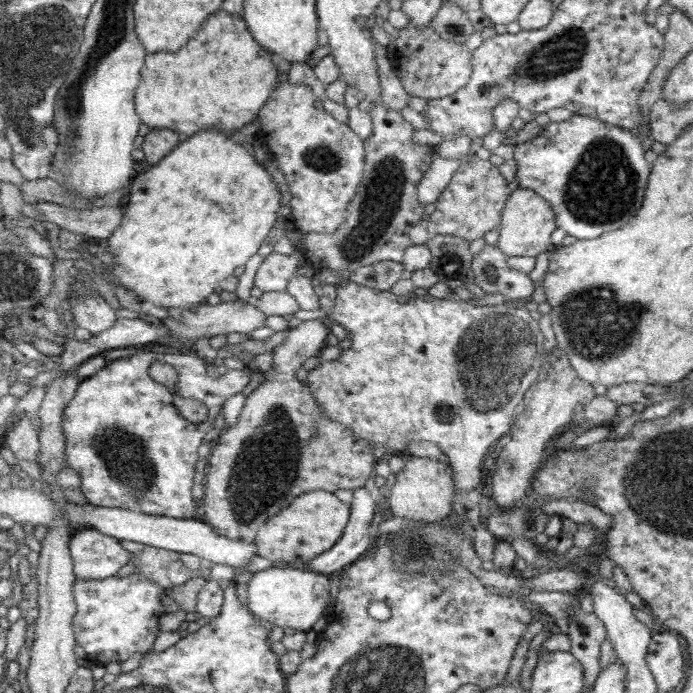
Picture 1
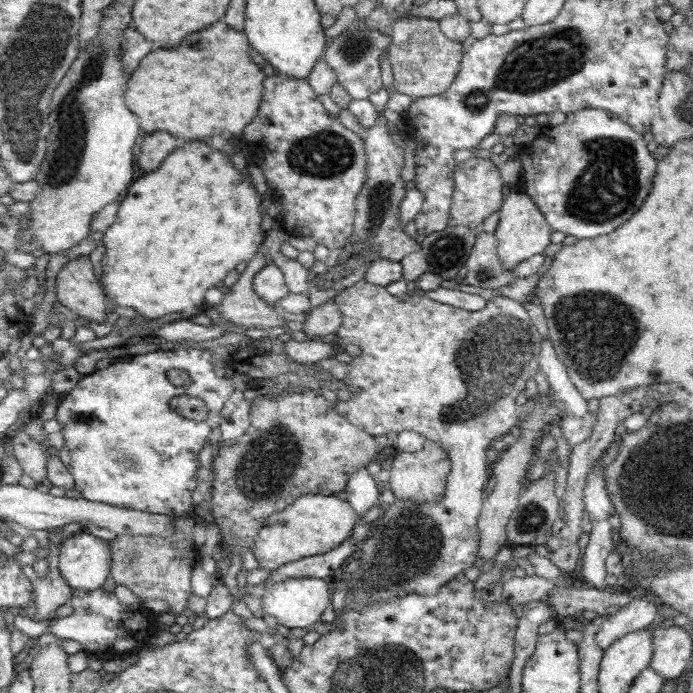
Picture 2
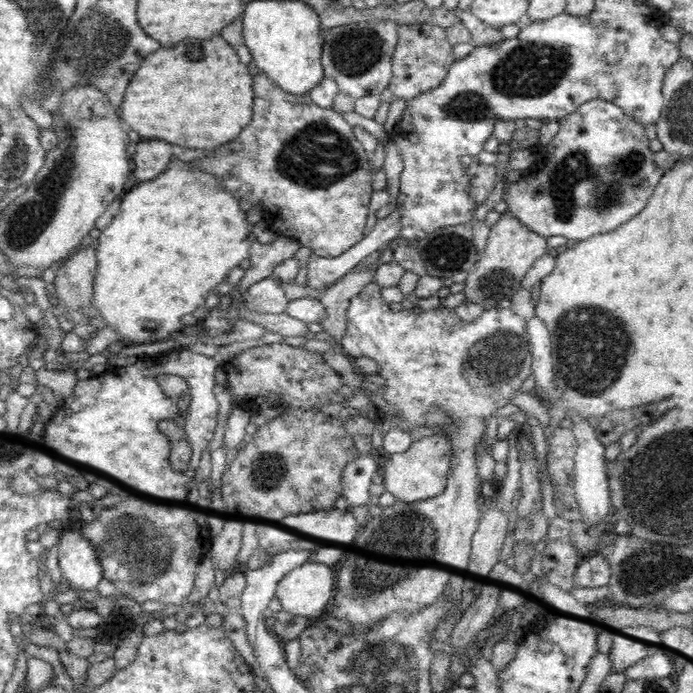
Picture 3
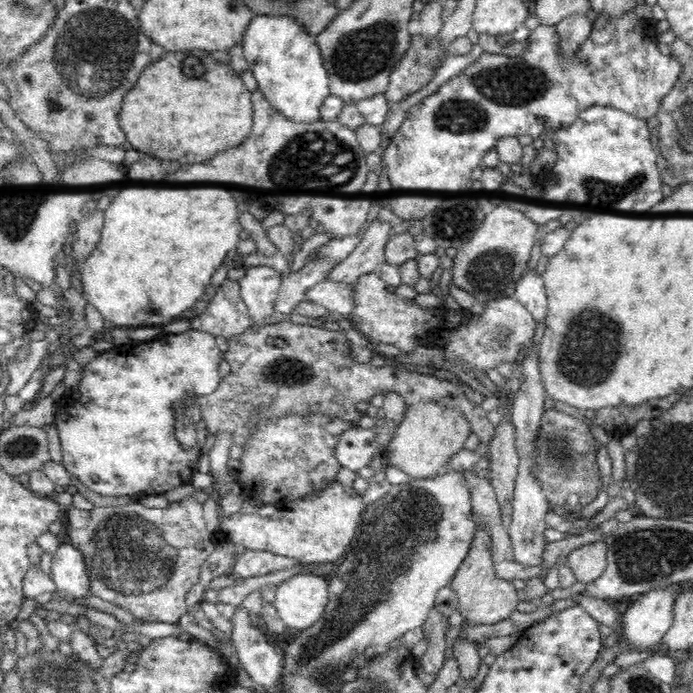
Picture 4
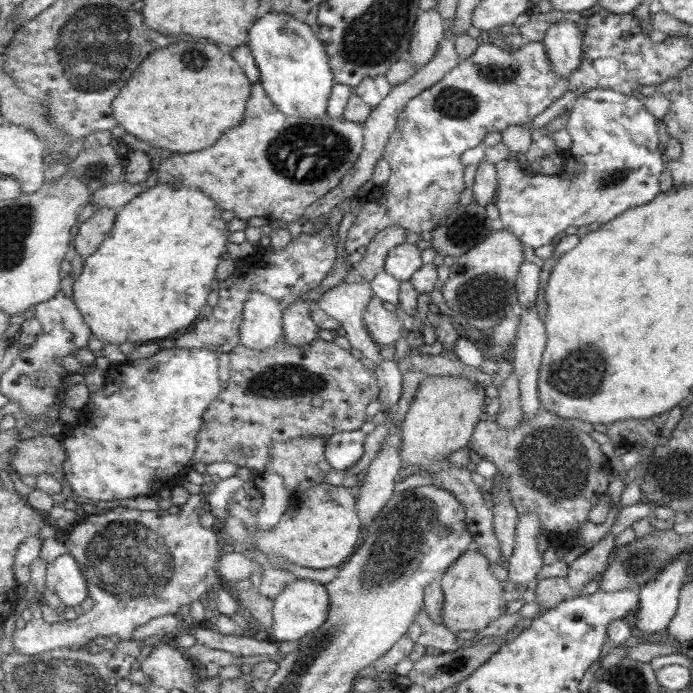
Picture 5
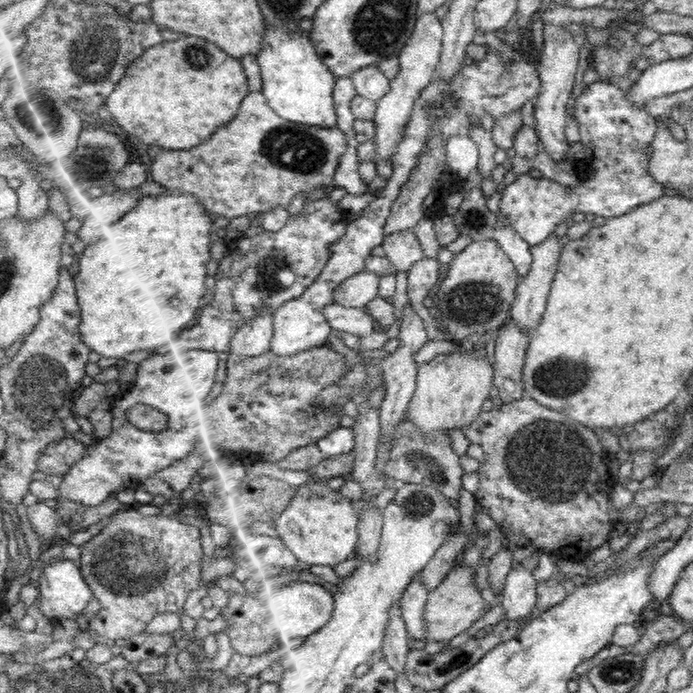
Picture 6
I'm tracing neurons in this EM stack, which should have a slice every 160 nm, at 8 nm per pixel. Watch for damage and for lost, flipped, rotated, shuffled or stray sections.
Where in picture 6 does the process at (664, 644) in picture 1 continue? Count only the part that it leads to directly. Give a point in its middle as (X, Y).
(692, 597)

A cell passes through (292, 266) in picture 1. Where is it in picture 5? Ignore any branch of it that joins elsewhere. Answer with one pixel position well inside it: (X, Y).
(263, 325)

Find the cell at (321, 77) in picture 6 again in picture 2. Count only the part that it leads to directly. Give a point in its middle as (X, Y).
(284, 25)

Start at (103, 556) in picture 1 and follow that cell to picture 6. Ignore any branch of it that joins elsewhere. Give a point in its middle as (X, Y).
(64, 594)

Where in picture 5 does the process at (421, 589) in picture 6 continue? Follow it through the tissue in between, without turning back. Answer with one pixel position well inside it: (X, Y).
(425, 634)

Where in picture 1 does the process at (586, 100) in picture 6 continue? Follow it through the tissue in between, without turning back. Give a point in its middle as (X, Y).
(596, 175)

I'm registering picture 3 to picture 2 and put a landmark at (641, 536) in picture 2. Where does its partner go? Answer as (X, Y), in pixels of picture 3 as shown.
(638, 545)

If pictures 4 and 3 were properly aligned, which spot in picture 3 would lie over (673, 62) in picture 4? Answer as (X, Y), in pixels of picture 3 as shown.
(673, 49)

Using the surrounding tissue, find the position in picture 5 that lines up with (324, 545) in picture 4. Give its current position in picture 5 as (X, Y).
(324, 550)

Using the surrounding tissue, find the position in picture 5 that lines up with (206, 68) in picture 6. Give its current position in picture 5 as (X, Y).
(208, 72)

